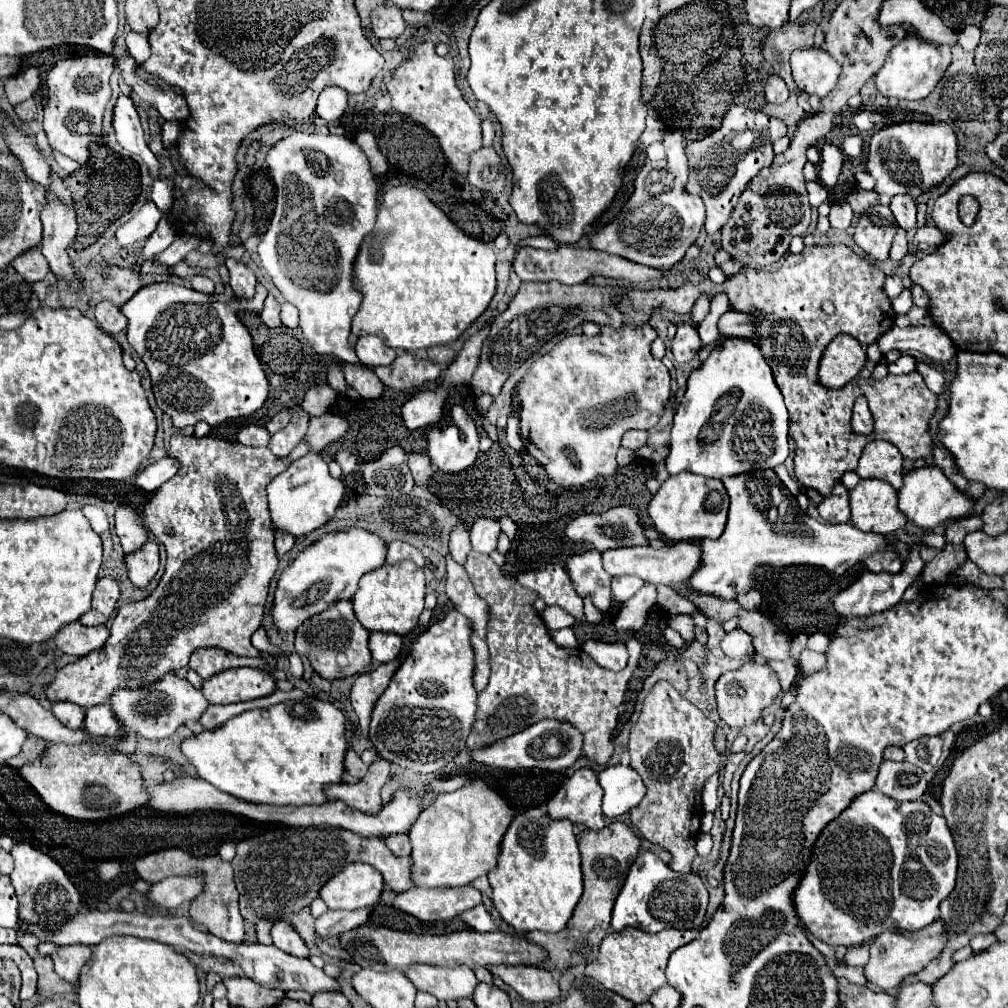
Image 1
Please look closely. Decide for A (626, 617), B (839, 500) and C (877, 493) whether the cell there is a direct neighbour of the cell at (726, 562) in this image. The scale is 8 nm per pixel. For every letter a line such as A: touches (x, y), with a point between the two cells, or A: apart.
A: apart
B: touches (833, 523)
C: touches (866, 531)

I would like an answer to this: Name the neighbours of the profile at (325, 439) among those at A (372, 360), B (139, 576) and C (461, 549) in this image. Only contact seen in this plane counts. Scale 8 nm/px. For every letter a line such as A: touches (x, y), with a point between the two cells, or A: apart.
A: apart
B: apart
C: apart

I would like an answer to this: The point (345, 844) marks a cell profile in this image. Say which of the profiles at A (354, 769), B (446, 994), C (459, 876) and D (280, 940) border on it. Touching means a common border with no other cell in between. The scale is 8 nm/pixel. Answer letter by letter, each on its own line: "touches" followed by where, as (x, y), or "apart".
A: apart
B: apart
C: touches (410, 872)
D: touches (281, 919)

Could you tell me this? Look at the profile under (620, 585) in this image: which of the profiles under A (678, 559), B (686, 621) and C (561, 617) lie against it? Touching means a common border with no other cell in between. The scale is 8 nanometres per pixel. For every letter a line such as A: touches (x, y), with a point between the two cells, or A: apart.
A: touches (630, 574)
B: apart
C: apart

